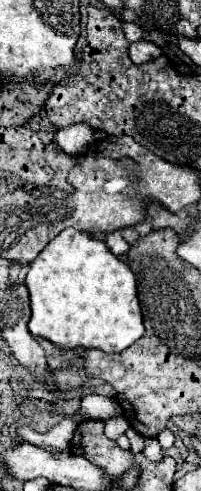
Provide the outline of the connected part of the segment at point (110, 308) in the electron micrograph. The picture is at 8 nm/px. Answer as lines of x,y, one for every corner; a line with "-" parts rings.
66,228
52,242
48,242
48,246
30,264
26,286
30,292
32,308
32,316
28,322
30,334
34,338
44,338
52,342
60,350
98,348
104,352
122,352
144,334
134,272
108,250
104,240
92,238
86,232

